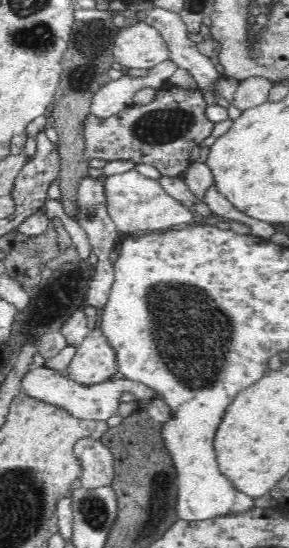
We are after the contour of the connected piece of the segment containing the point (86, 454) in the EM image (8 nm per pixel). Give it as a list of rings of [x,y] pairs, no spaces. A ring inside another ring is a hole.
[[[80,436],[72,444],[72,455],[81,467],[78,482],[86,487],[110,484],[114,457],[101,441],[92,436]]]

